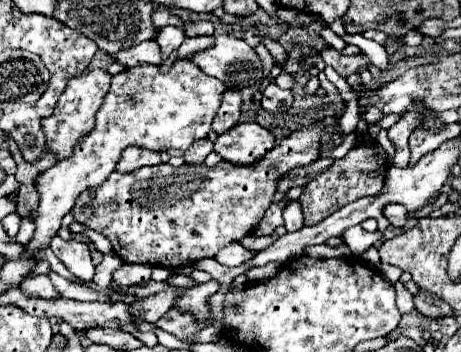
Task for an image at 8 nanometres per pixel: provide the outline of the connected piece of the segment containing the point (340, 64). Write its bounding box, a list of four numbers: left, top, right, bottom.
[321,47,369,77]

